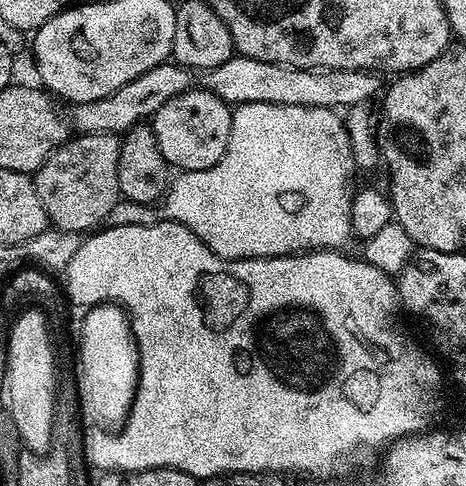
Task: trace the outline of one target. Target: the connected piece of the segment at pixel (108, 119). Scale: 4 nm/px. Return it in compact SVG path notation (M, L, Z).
M165 62L154 66L154 70L146 70L146 74L134 78L134 82L126 82L126 86L114 90L114 94L110 94L106 98L75 105L71 109L72 116L70 112L71 127L80 134L129 132L136 124L155 116L158 109L166 106L166 102L170 102L188 88L193 87L192 76L193 73L189 69L175 62Z

